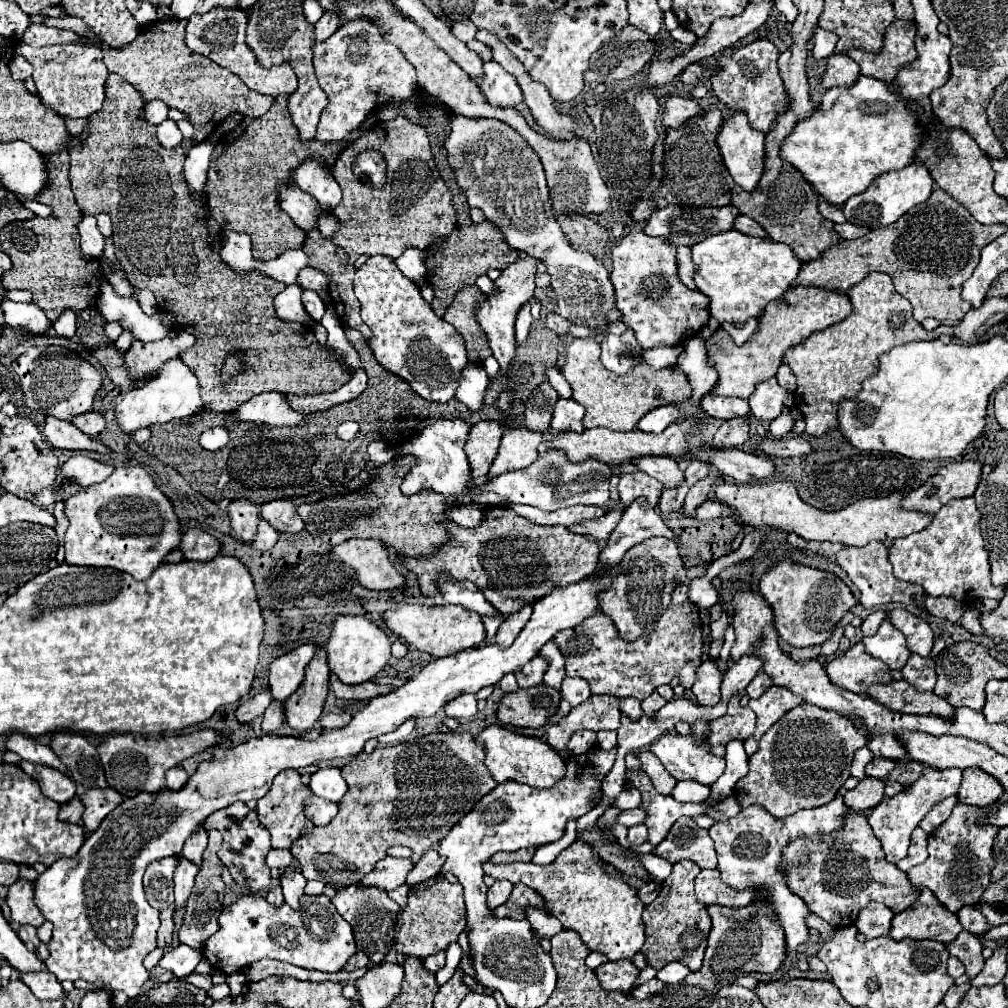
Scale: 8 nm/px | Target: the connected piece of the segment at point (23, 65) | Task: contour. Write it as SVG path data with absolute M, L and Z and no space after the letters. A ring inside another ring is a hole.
M14 57L10 63L10 71L14 79L28 79L32 75L32 65L24 57Z

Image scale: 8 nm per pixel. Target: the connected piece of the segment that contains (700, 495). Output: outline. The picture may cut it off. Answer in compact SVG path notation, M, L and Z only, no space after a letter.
M710 469L710 475L706 477L706 479L702 479L702 481L698 481L696 485L692 485L692 489L688 491L688 495L686 495L686 501L684 501L684 507L682 507L682 513L686 515L686 517L694 517L694 513L696 513L696 509L708 499L708 495L710 495L710 489L712 489L712 483L714 483L714 479L718 477L718 469Z

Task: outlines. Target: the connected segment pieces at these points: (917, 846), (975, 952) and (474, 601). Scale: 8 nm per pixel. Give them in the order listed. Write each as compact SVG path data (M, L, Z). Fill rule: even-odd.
M918 827L912 835L912 843L910 843L910 849L908 849L908 857L904 857L902 861L896 863L898 869L902 871L910 871L912 867L924 863L928 859L928 835Z
M962 931L956 941L950 941L946 945L946 951L954 957L958 957L964 967L966 967L966 975L972 979L974 975L978 975L980 969L980 957L982 957L982 943L978 941L978 937L974 937L968 931Z
M440 577L438 583L440 583L440 591L448 603L464 605L468 611L474 611L478 615L494 617L500 613L490 601L486 601L486 597L480 593L480 589L476 589L476 585L472 585L470 581L454 581L448 577Z

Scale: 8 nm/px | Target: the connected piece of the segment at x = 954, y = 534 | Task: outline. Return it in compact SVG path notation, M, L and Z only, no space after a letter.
M974 497L952 499L934 515L926 529L896 539L890 545L890 563L900 581L918 583L932 597L948 595L958 601L974 601L980 597L1002 599L1004 595L1002 587L992 587L990 583L988 553L980 535L980 513Z

